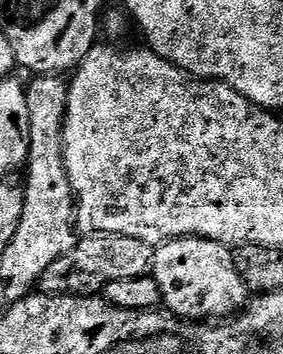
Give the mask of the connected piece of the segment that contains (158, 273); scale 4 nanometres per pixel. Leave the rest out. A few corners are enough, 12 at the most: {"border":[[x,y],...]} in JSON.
{"border":[[181,236],[153,254],[164,307],[190,322],[251,293],[230,245]]}

